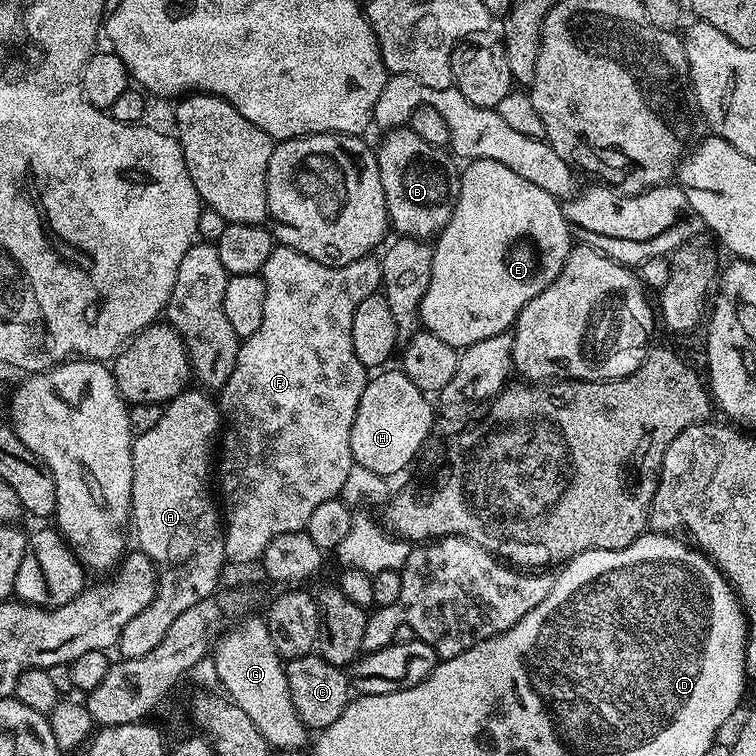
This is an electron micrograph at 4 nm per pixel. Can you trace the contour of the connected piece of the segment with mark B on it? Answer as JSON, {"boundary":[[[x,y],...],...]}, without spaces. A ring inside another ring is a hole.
{"boundary":[[[410,127],[393,128],[383,136],[384,141],[380,148],[378,144],[375,153],[391,231],[431,241],[440,235],[454,214],[460,193],[461,169],[456,168],[457,161],[445,149],[430,146],[430,142],[418,138]]]}

